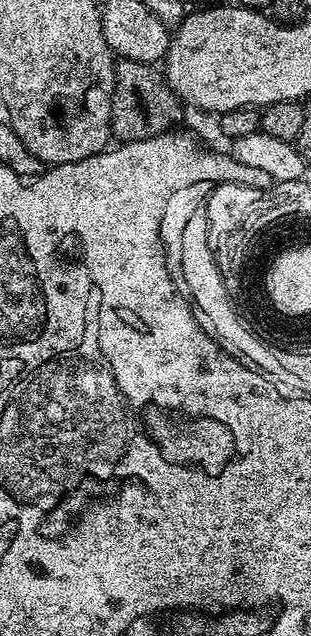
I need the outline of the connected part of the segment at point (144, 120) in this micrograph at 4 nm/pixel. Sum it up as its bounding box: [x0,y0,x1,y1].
[112,58,182,143]

